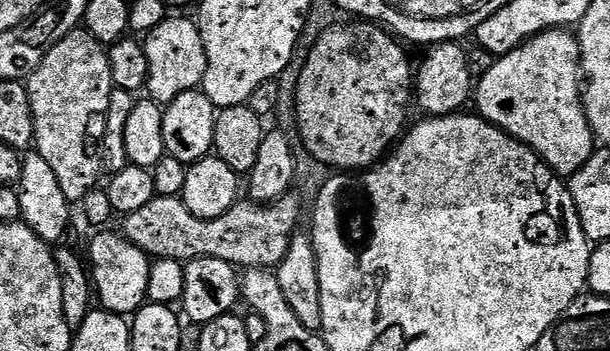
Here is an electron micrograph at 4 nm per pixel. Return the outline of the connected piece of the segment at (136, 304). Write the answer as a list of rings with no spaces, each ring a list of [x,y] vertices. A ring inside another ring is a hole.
[[[97,231],[93,242],[89,245],[87,261],[91,266],[91,281],[95,286],[96,296],[101,297],[100,304],[110,311],[122,315],[132,315],[146,304],[150,296],[149,282],[151,280],[151,257],[128,237],[117,233]],[[93,264],[93,265],[92,265]]]

